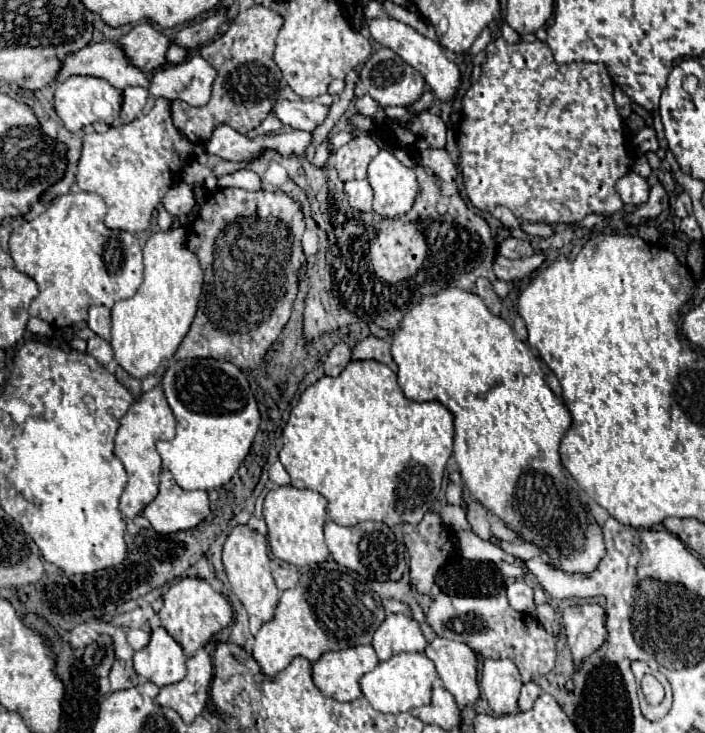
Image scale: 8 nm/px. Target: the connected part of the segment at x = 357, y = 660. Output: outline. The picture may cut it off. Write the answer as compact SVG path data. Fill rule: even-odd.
M359 645L353 649L343 649L337 653L325 653L325 657L321 657L321 661L313 663L313 681L319 687L319 691L335 701L355 701L359 699L361 693L361 677L367 675L369 671L373 671L377 667L379 659L377 653L371 645Z

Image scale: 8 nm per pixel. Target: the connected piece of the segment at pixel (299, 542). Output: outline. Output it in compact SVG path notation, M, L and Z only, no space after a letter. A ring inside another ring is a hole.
M279 461L271 465L269 479L277 485L285 485L285 487L271 489L263 503L263 517L265 517L267 529L269 529L267 535L269 535L271 553L277 559L291 563L295 567L323 563L329 557L329 549L323 539L323 525L327 521L327 499L315 491L297 489L297 487L289 485L291 483L289 473L285 471L285 467Z

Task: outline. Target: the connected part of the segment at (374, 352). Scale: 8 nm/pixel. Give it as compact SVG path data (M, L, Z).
M365 337L363 341L359 341L353 351L351 351L351 359L375 359L379 363L385 363L389 365L391 369L395 369L395 363L391 359L391 343L385 341L385 339L379 339L379 337Z

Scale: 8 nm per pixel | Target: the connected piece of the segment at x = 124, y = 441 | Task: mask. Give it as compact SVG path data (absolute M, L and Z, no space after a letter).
M157 385L153 391L143 393L127 411L127 415L121 419L121 427L115 437L115 455L125 465L125 471L129 475L127 487L121 495L121 513L127 519L135 519L141 515L141 511L157 497L159 487L159 473L161 473L161 455L155 449L155 443L163 437L175 435L175 417L161 393L161 385Z

